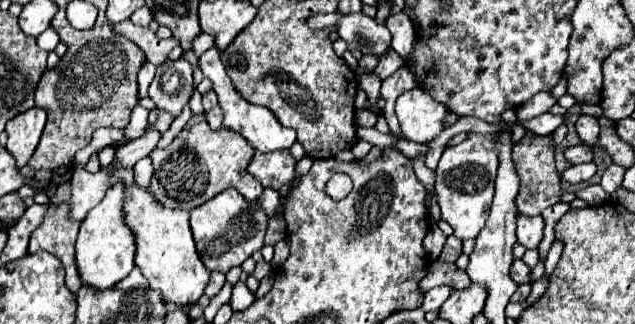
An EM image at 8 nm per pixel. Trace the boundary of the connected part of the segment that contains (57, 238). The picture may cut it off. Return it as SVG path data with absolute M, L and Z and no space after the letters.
M66 204L50 206L50 210L44 216L44 222L34 230L28 246L30 254L46 250L62 260L62 264L66 266L66 286L70 286L74 294L82 288L82 278L78 274L74 258L74 244L78 230L80 222L70 220L70 208L66 208Z

